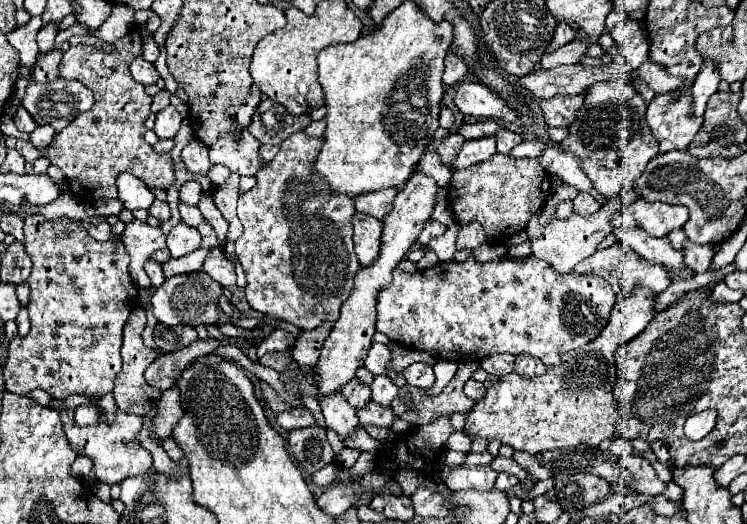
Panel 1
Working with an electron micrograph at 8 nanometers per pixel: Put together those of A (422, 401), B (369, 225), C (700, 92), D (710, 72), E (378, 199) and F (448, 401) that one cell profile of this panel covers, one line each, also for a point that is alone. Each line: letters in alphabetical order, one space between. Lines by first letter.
A F
B
C D
E

